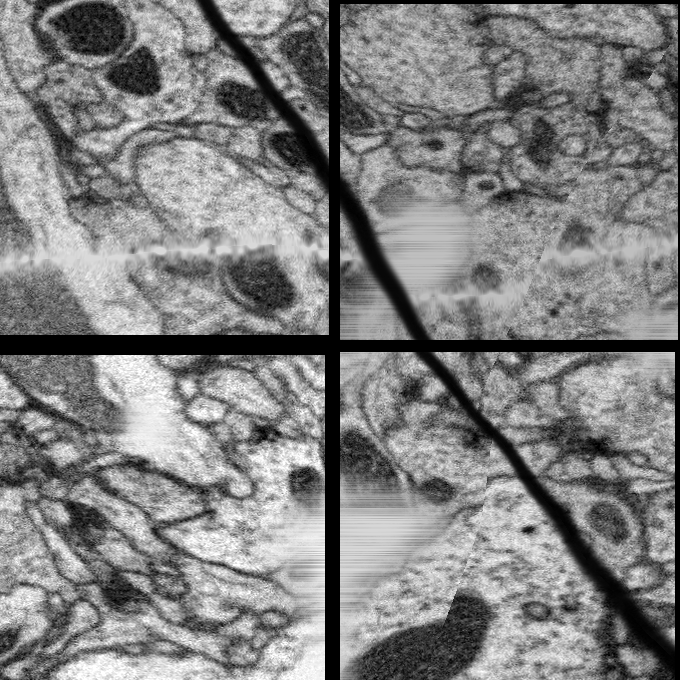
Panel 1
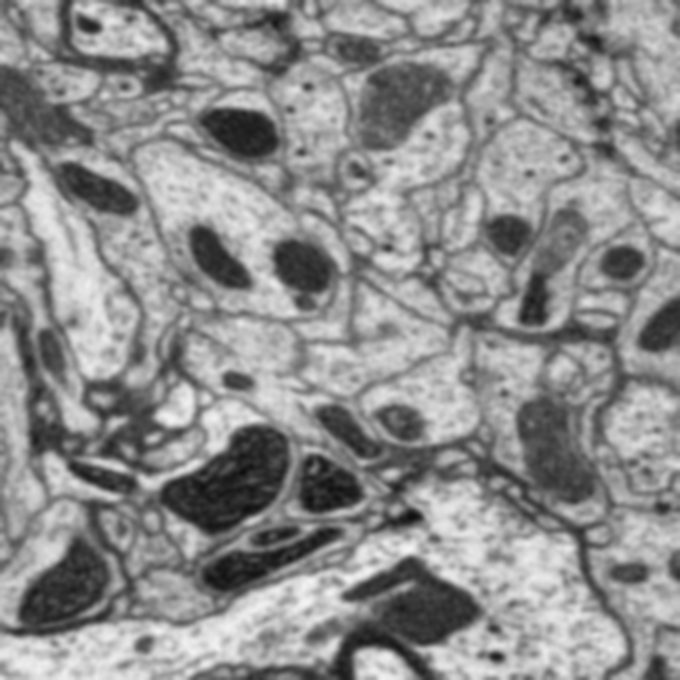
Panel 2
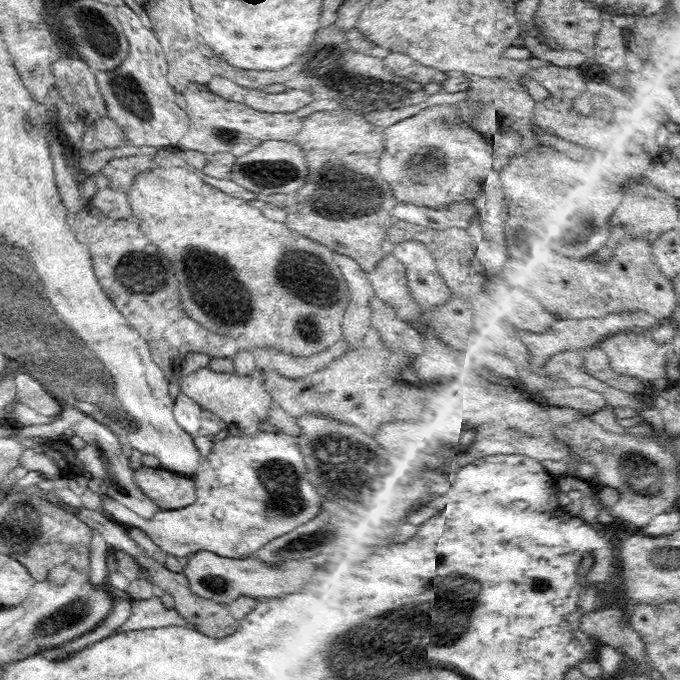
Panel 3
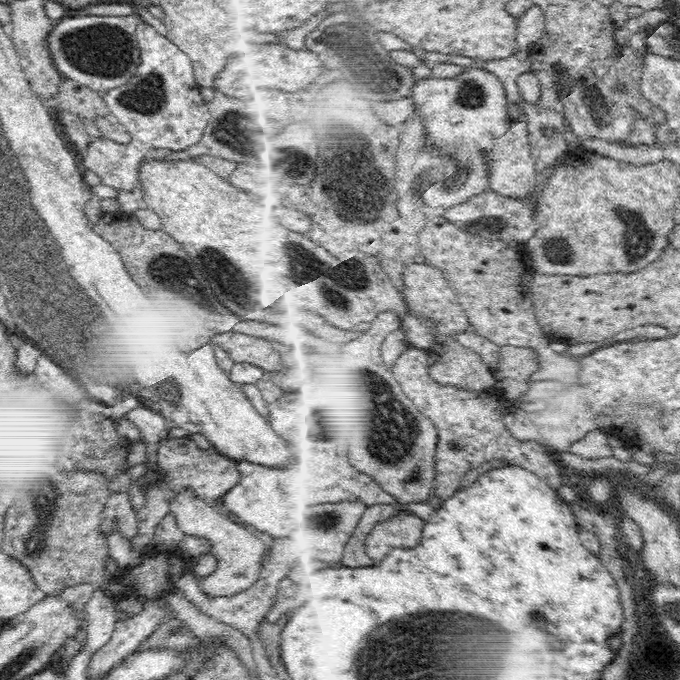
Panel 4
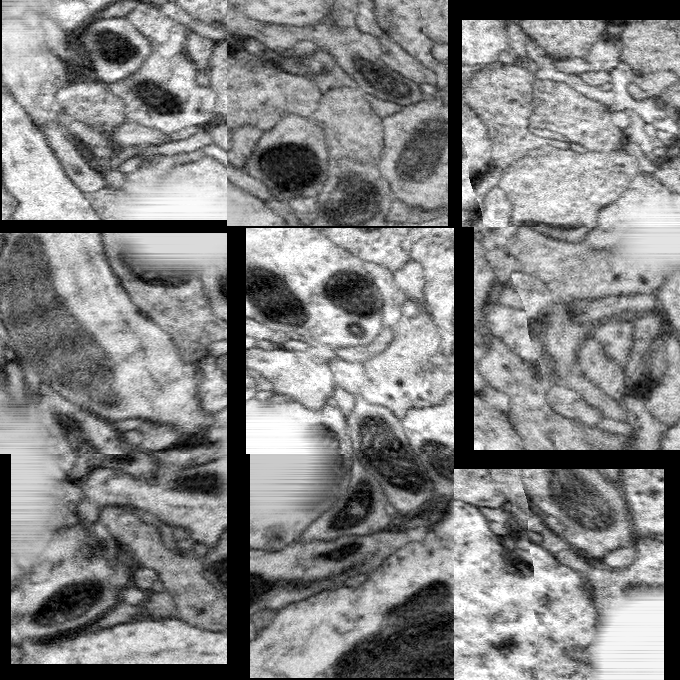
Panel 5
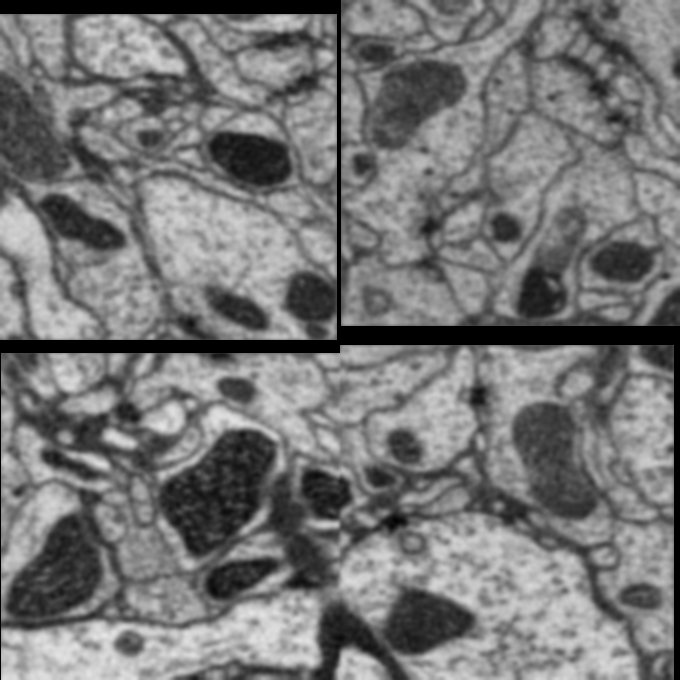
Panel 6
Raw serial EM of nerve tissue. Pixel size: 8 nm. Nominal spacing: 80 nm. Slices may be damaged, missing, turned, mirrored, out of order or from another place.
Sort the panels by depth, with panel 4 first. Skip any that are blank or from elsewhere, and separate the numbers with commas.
4, 1, 3, 5, 2, 6

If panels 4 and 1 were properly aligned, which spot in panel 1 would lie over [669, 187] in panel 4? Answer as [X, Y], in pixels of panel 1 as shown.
[626, 196]

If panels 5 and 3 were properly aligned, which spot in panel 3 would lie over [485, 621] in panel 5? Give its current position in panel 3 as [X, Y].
[516, 562]

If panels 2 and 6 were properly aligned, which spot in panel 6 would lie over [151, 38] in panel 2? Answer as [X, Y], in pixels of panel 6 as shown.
[166, 58]

